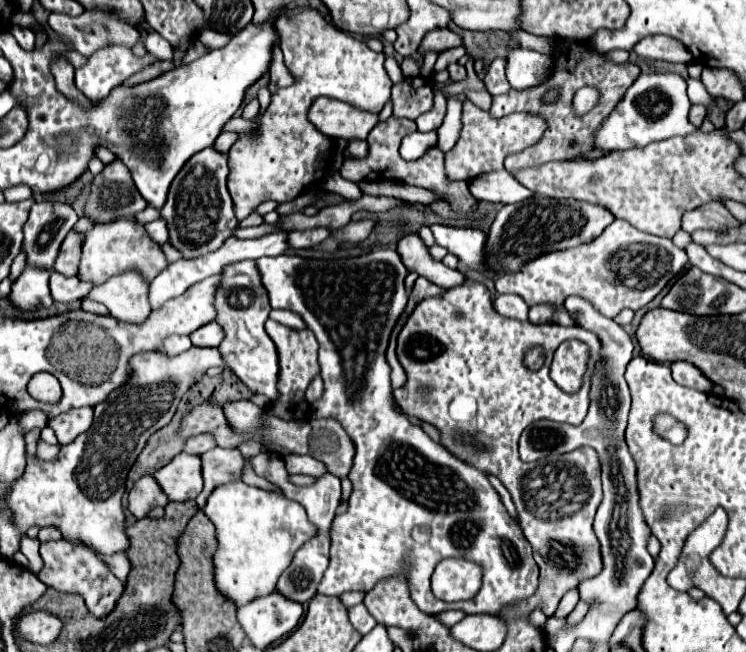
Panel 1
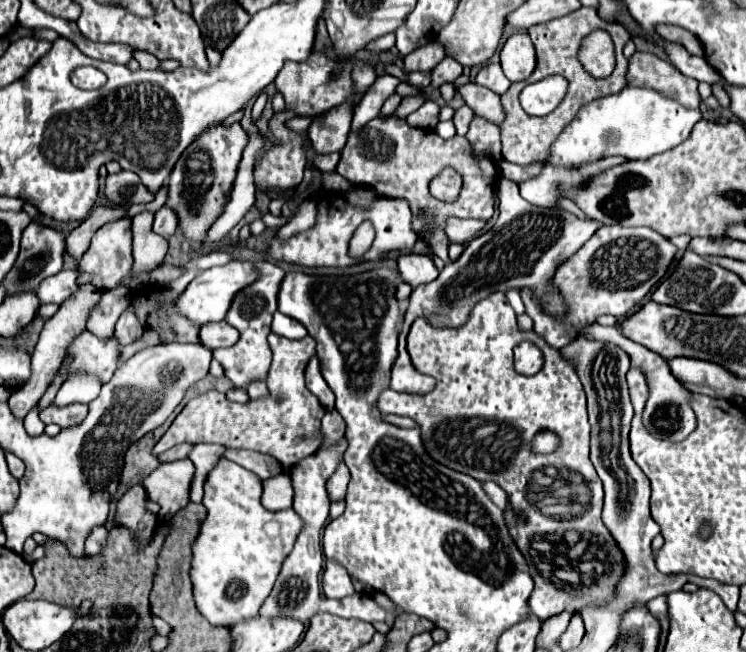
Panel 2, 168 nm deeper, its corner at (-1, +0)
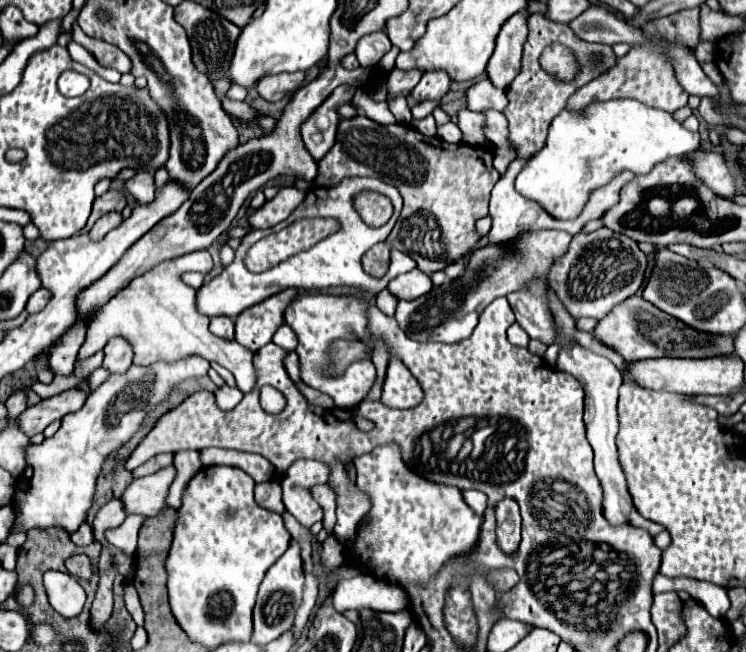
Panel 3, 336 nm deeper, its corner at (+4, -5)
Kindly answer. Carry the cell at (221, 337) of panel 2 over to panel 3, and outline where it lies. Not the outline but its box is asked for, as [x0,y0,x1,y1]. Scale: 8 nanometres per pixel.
[210,317,234,339]

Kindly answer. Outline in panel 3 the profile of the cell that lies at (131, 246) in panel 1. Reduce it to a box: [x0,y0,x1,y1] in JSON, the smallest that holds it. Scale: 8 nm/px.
[90,211,122,239]

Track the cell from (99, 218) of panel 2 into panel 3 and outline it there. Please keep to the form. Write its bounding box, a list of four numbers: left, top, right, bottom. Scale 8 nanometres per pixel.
[84,189,128,231]

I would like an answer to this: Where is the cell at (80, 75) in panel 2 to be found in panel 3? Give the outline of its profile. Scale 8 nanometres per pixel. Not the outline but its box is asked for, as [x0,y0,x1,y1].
[58,71,88,97]

